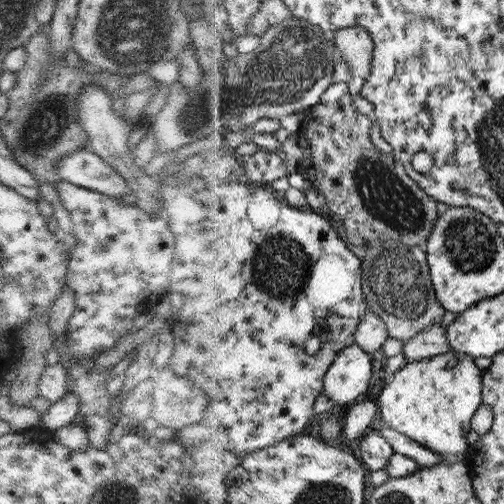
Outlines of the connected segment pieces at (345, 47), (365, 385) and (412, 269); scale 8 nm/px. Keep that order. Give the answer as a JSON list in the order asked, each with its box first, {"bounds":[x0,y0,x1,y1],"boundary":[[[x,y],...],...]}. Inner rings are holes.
[{"bounds":[335,25,375,82],"boundary":[[[359,25],[338,29],[335,34],[342,58],[352,67],[354,78],[360,78],[360,82],[368,81],[368,77],[373,74],[375,59],[374,34]]]},{"bounds":[324,344,372,404],"boundary":[[[358,344],[344,349],[325,378],[324,394],[339,404],[358,400],[370,388],[372,368],[372,356]]]},{"bounds":[363,242,446,343],"boundary":[[[388,242],[372,248],[363,266],[365,295],[370,310],[386,320],[392,338],[406,343],[427,328],[444,322],[446,307],[437,297],[437,288],[426,249]]]}]

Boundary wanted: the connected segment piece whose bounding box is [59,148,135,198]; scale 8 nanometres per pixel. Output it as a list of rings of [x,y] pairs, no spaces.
[[[88,148],[65,156],[59,166],[59,175],[61,180],[110,197],[135,194],[133,188],[111,164]]]

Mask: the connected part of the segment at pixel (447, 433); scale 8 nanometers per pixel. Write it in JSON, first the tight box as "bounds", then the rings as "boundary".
{"bounds":[379,350,484,462],"boundary":[[[452,350],[448,354],[425,358],[418,362],[408,363],[400,372],[393,376],[393,380],[386,383],[379,406],[382,419],[390,427],[402,431],[417,440],[422,446],[443,454],[448,462],[457,462],[468,448],[466,432],[470,432],[470,418],[474,416],[479,404],[482,403],[482,375],[484,370],[477,367],[472,356]]]}

